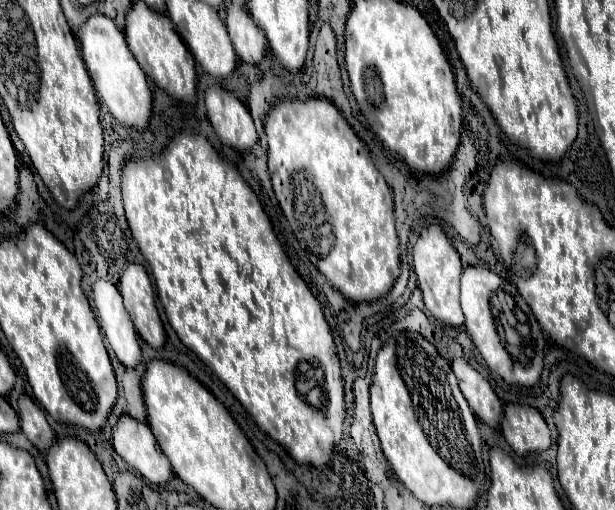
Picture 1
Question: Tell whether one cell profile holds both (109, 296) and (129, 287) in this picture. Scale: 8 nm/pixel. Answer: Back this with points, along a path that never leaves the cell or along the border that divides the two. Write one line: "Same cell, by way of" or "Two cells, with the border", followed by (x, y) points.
Two cells, with the border (118, 285), (118, 289), (121, 293), (126, 311), (130, 314), (131, 320), (133, 321), (134, 327), (136, 328), (137, 334), (140, 336), (140, 338)

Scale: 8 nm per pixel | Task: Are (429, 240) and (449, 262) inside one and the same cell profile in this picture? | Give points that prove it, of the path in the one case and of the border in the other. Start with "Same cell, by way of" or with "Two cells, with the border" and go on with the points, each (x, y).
Same cell, by way of (435, 254)

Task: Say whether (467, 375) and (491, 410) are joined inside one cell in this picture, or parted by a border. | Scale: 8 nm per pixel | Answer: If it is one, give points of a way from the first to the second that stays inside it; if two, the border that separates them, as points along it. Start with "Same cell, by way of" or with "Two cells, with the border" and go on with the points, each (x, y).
Same cell, by way of (482, 387)

